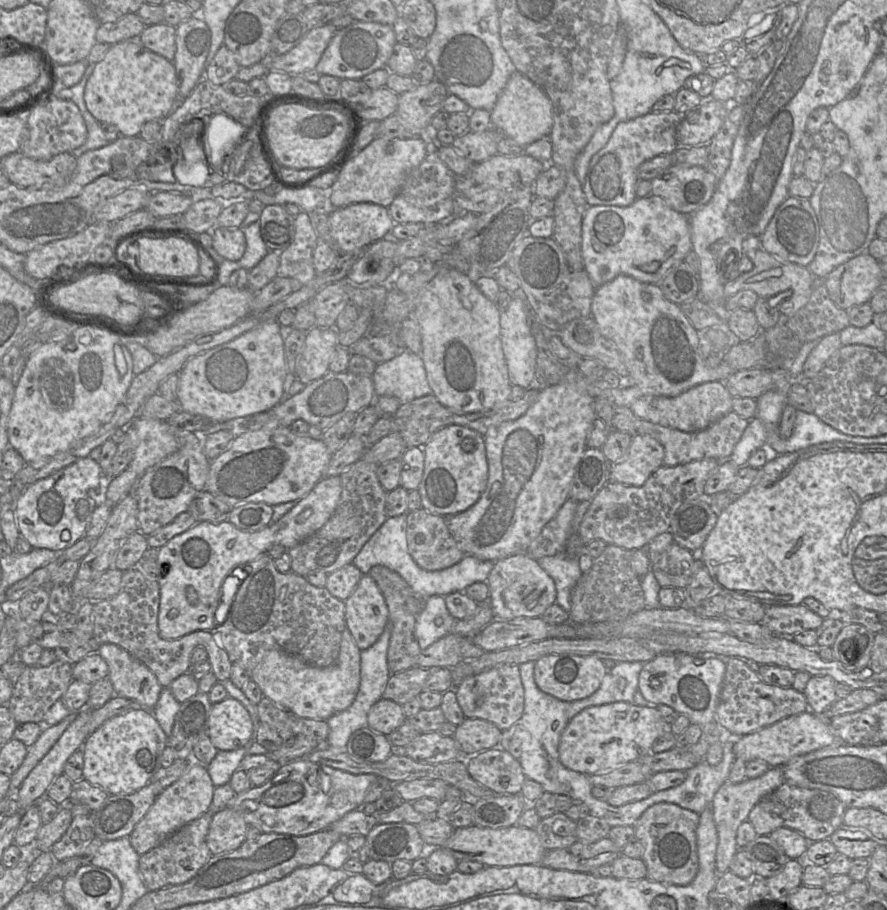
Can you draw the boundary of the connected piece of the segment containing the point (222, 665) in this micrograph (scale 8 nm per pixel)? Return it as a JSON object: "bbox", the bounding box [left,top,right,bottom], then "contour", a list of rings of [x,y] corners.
{"bbox":[93,569,232,687],"contour":[[[141,569],[123,571],[119,593],[93,605],[93,638],[99,645],[112,643],[126,650],[132,657],[143,663],[157,678],[159,684],[169,687],[180,675],[187,673],[190,656],[194,648],[202,646],[208,654],[211,671],[219,682],[230,679],[232,663],[228,654],[210,631],[195,631],[178,639],[163,639],[159,635],[158,611],[160,589],[156,580],[146,578]]]}

